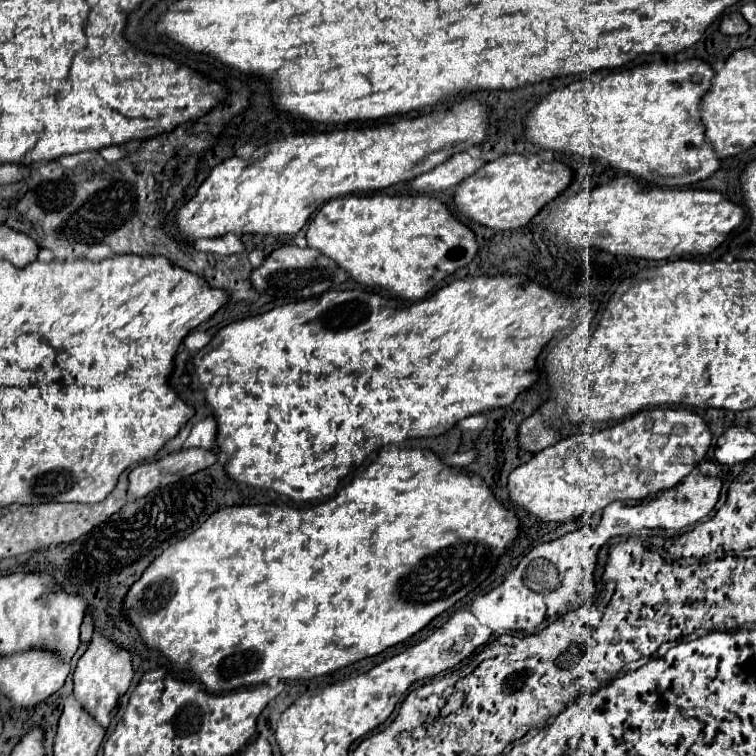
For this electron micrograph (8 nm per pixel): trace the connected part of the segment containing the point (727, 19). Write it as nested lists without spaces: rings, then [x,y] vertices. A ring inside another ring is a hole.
[[[733,11],[729,15],[725,15],[721,19],[721,25],[719,25],[719,31],[723,35],[741,35],[749,29],[749,23],[745,21],[745,17],[739,13],[739,11]]]

